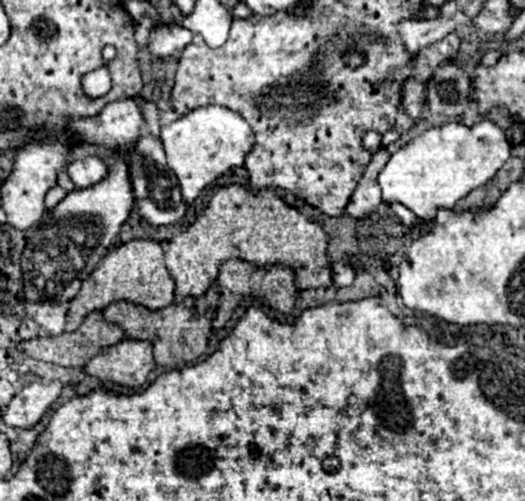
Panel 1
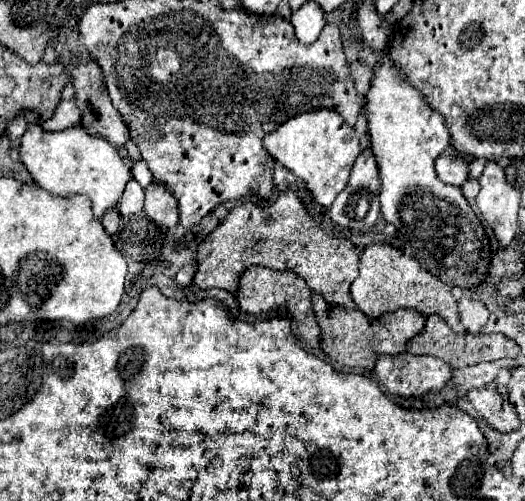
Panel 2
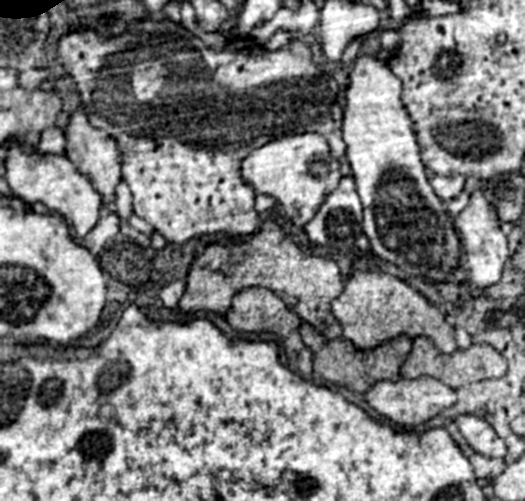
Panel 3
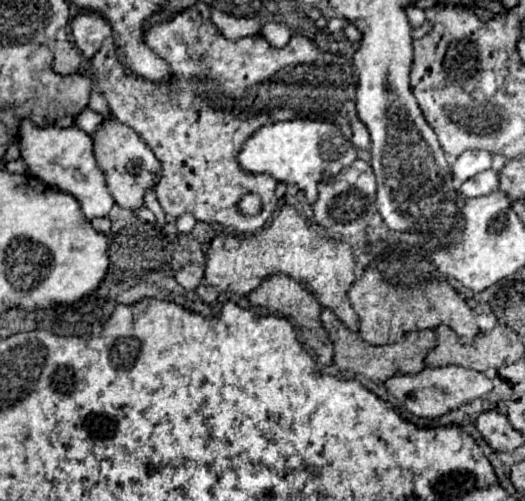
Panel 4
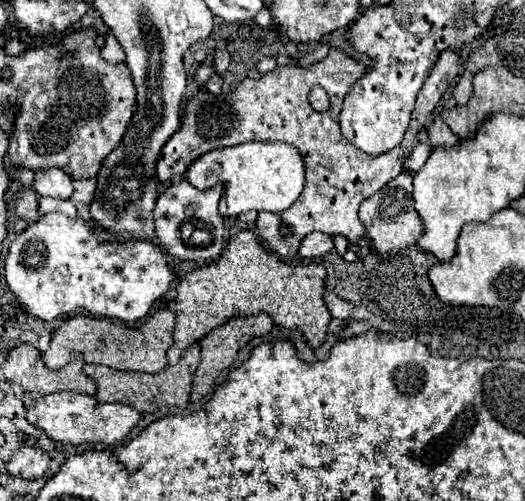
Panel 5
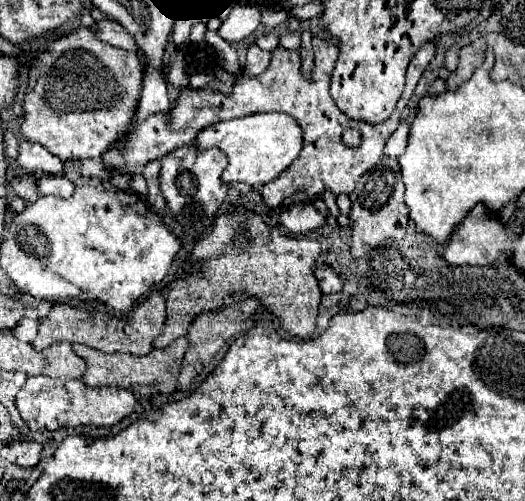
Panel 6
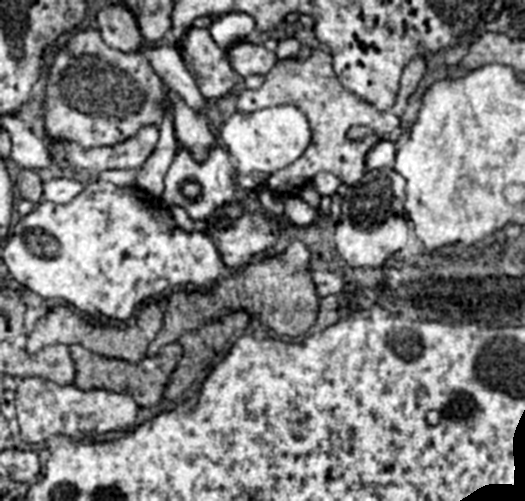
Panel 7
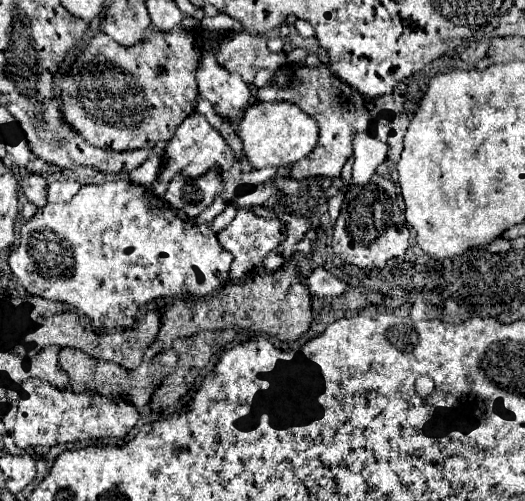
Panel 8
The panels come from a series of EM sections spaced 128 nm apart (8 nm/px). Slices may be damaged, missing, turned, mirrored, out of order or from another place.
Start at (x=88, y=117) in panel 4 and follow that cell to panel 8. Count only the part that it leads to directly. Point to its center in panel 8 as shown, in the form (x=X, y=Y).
(x=369, y=153)

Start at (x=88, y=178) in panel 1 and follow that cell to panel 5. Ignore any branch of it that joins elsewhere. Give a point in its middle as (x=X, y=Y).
(x=49, y=182)

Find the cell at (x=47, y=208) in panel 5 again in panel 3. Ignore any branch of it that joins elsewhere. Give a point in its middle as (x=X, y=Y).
(x=458, y=203)

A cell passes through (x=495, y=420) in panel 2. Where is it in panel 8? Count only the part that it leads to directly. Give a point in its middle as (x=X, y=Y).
(x=19, y=471)

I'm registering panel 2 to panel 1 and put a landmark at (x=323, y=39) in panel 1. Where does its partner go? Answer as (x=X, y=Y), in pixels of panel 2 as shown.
(x=201, y=39)

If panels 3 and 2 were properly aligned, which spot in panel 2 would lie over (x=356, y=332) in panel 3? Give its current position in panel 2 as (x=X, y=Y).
(x=371, y=313)

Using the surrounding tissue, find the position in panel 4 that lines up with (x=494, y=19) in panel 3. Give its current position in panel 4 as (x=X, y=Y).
(x=511, y=1)

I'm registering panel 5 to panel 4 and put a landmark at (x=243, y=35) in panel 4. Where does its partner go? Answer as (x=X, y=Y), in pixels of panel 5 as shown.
(x=292, y=61)

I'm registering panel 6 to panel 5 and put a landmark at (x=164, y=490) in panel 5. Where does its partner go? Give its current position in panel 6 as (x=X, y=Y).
(x=161, y=466)

